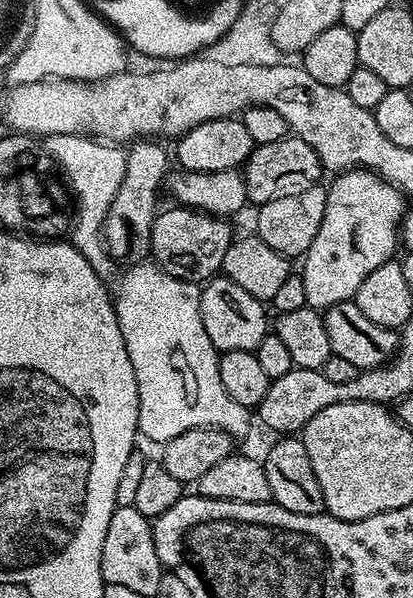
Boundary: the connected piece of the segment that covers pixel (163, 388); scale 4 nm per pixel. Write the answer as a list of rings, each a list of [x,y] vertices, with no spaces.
[[[132,263],[125,273],[117,275],[113,281],[110,281],[110,292],[114,298],[116,307],[116,318],[118,327],[122,331],[122,339],[128,343],[128,354],[130,363],[134,367],[134,375],[138,383],[138,423],[140,424],[138,433],[141,438],[149,437],[152,441],[163,443],[182,435],[182,431],[191,429],[220,429],[224,433],[230,434],[232,438],[239,439],[246,435],[246,431],[254,423],[253,414],[242,403],[234,403],[230,395],[226,395],[226,387],[222,387],[222,375],[218,375],[218,363],[220,362],[220,353],[210,343],[210,335],[206,335],[206,327],[202,327],[202,311],[200,310],[200,289],[193,282],[183,281],[174,275],[170,275],[165,269],[161,269],[155,263],[140,265],[144,263]]]

